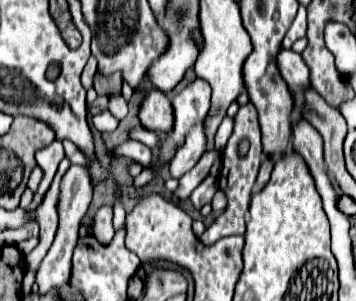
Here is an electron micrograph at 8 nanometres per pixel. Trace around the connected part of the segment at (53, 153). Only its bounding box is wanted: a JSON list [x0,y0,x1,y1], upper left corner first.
[25,141,65,211]

